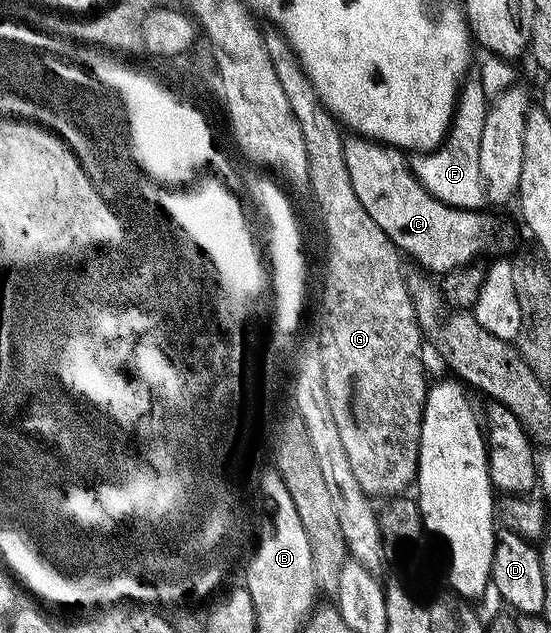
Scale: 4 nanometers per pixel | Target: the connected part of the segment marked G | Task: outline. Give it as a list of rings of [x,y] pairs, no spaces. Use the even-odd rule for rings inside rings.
[[[274,35],[266,37],[269,58],[305,138],[309,188],[315,191],[315,204],[319,207],[323,232],[327,235],[327,261],[323,264],[323,321],[319,324],[317,343],[321,366],[325,366],[325,394],[329,398],[329,410],[333,410],[333,422],[337,422],[337,434],[341,434],[341,446],[345,446],[345,454],[349,454],[349,466],[359,489],[371,498],[399,494],[407,490],[410,484],[412,487],[416,483],[419,471],[421,422],[429,387],[429,379],[423,373],[423,360],[419,357],[419,351],[425,348],[425,337],[415,317],[401,253],[385,230],[369,218],[365,206],[361,206],[353,191],[353,181],[349,179],[349,169],[345,166],[344,129],[324,106],[298,56],[292,52],[291,45],[282,35]]]

